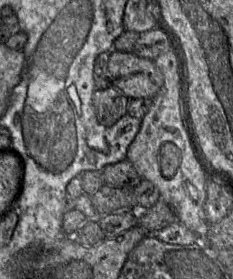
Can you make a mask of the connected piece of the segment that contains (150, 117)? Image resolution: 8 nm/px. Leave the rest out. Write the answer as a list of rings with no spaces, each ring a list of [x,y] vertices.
[[[170,49],[153,61],[163,74],[164,83],[128,147],[126,159],[143,180],[150,181],[157,187],[160,200],[174,209],[179,222],[203,240],[210,227],[204,210],[207,178],[192,154],[182,125],[176,57]]]

